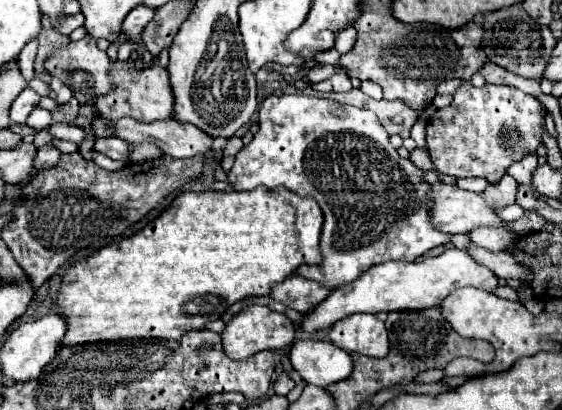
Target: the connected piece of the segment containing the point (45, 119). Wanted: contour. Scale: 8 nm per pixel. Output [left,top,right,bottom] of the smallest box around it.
[27,108,53,130]

